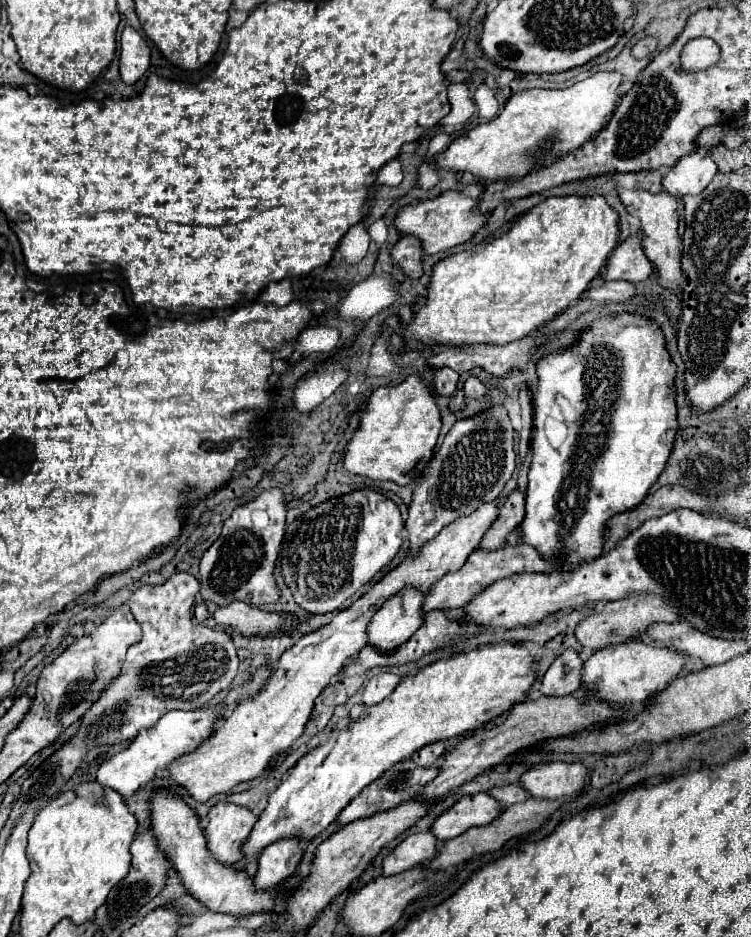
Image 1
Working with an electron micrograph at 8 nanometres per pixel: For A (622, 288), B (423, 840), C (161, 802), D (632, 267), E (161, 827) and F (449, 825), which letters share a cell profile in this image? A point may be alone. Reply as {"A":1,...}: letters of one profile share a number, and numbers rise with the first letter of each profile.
{"A":1,"B":2,"C":3,"D":4,"E":3,"F":5}

